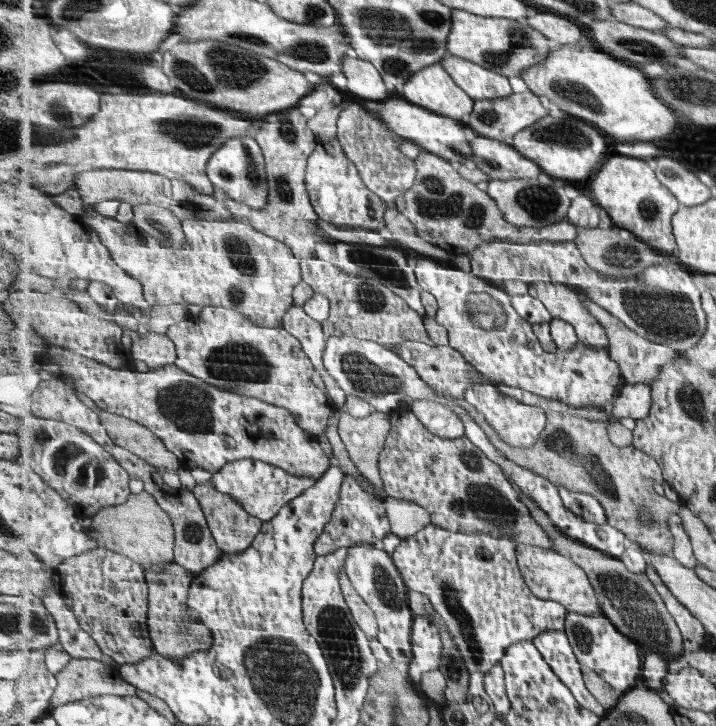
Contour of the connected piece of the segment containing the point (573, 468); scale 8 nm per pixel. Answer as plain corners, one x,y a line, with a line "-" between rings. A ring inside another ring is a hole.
444,395
444,399
453,400
459,406
463,406
471,418
485,430
492,444
503,453
510,461
533,470
569,490
592,494
603,504
607,512
608,523
624,532
626,536
645,551
653,551
661,555
674,554
676,537
669,528
669,517
680,514
682,502
672,502
664,495
659,495
653,490
652,481
661,483
664,480
664,470
655,457
642,454
639,450
620,448
612,444
612,434
609,432
609,423
616,422
613,417
615,398
600,408
605,412
606,420
589,420
574,414
571,409
565,413
549,410
545,430
541,433
537,443
532,448
515,448
509,445
495,427
487,420
483,413
477,410
467,399
455,398
-
641,508
649,508
653,521
643,522

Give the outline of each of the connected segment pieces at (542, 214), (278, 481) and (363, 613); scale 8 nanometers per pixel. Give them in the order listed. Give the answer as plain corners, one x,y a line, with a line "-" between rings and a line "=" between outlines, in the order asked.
541,173
530,179
509,179
488,181
486,192
495,200
503,218
515,226
543,228
568,218
568,210
573,199
567,196
567,181
=
243,459
226,464
219,472
211,474
213,484
219,492
233,496
251,516
265,523
273,520
281,508
304,494
317,480
309,476
295,476
291,472
263,460
=
341,569
341,589
353,613
354,619
359,623
361,630
369,638
377,636
379,634
379,626
377,626
376,613
370,606
365,604
363,597
355,591
351,580
349,580
343,569

